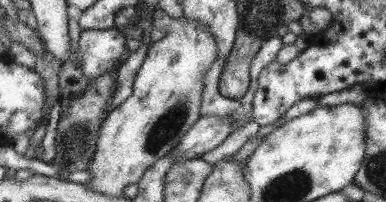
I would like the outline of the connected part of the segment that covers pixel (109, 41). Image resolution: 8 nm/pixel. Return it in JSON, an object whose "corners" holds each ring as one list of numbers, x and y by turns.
{"corners":[[114,26,107,29,80,31,78,51,81,55,81,71,88,81,107,73,113,65,129,54,125,51,125,38]]}

